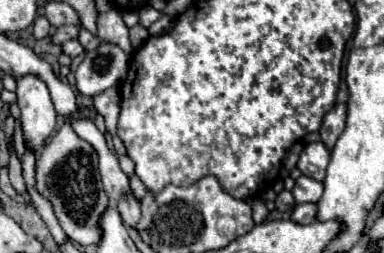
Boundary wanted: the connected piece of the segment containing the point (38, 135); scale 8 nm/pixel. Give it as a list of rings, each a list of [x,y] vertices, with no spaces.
[[[24,76],[18,82],[18,108],[20,126],[24,134],[24,146],[30,152],[38,152],[56,126],[56,110],[52,106],[46,84],[36,76]]]

